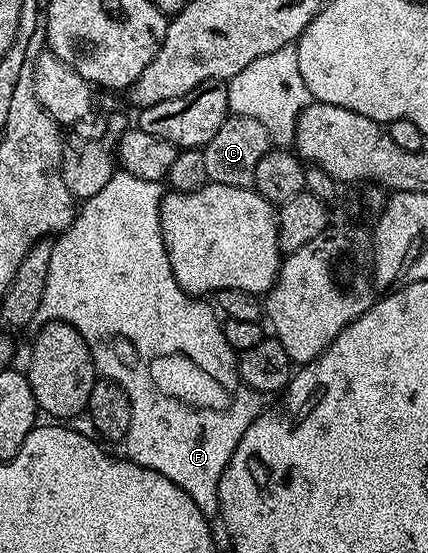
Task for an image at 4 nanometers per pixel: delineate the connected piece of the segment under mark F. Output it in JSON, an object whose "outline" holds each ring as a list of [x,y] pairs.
{"outline":[[[123,170],[113,171],[110,182],[94,194],[94,198],[83,201],[79,205],[75,220],[64,232],[55,237],[50,254],[50,270],[46,274],[46,290],[42,290],[42,302],[36,311],[36,320],[41,325],[59,322],[69,324],[86,342],[86,346],[92,355],[92,361],[96,363],[97,373],[105,380],[113,380],[115,384],[120,384],[122,390],[130,398],[130,430],[122,441],[127,459],[133,460],[138,466],[154,470],[162,474],[178,485],[202,510],[205,516],[212,518],[220,511],[218,502],[218,482],[238,446],[242,442],[242,434],[253,422],[264,413],[266,407],[266,396],[263,392],[256,392],[253,388],[248,388],[240,380],[240,374],[236,370],[237,353],[226,342],[224,325],[217,309],[204,298],[191,296],[188,292],[178,286],[174,278],[174,270],[170,270],[170,258],[166,254],[166,246],[162,238],[162,226],[160,225],[160,202],[166,195],[166,188],[161,181],[147,180],[146,178],[134,178],[134,174]]]}

